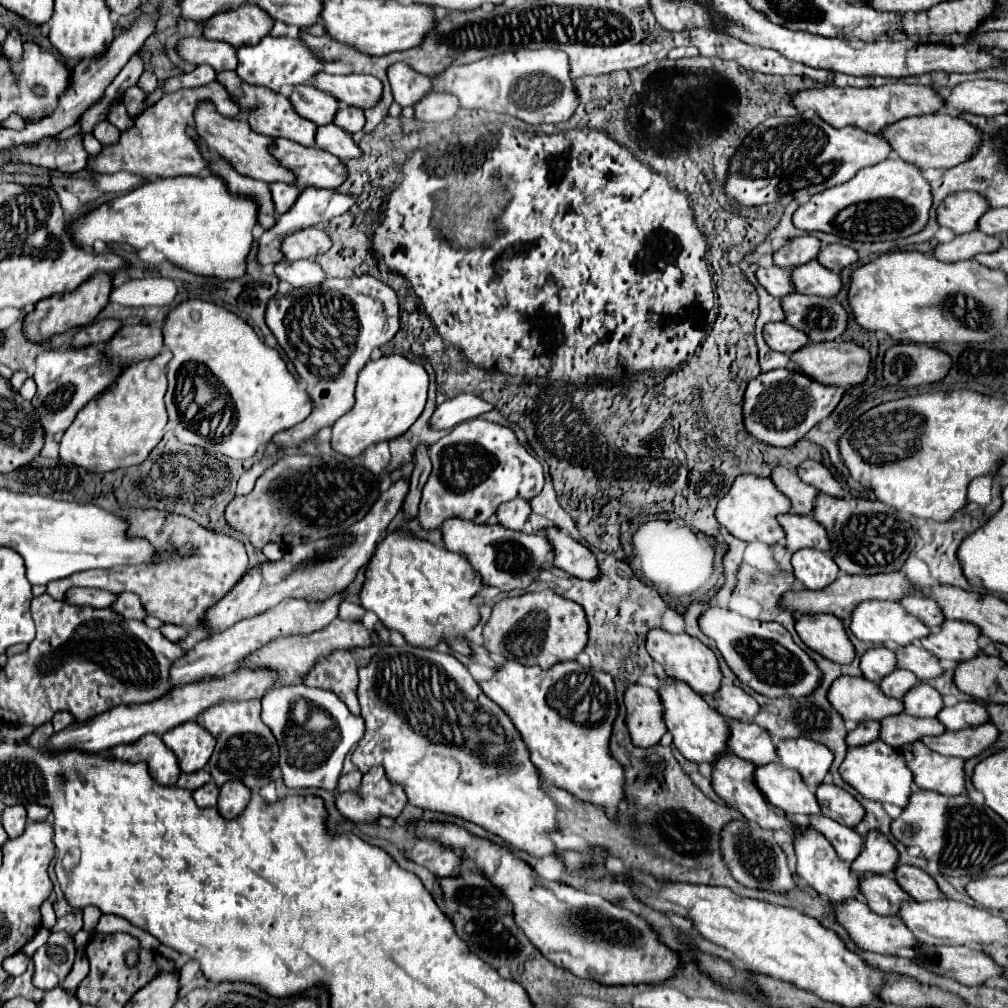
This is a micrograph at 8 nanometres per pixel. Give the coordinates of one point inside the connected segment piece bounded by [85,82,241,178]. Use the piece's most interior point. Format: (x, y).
(173, 151)

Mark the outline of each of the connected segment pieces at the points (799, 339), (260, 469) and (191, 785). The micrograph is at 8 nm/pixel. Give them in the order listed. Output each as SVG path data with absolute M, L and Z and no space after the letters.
M769 322L763 328L763 338L769 344L769 348L789 354L793 354L795 350L803 348L809 342L809 338L801 330L787 326L785 322Z
M261 460L257 464L253 464L241 478L239 478L239 484L237 484L237 494L249 494L255 486L255 480L267 470L269 462L267 460Z
M199 770L199 772L191 772L191 774L181 774L179 776L179 782L177 782L177 786L181 786L181 788L187 788L187 790L195 790L195 788L199 788L199 786L203 786L203 784L207 784L211 780L211 774L207 772L207 770Z

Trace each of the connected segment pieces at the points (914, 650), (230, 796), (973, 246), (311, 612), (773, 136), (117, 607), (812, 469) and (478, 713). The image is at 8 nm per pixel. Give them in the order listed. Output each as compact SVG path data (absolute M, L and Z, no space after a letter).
M919 644L899 646L895 648L895 656L897 656L897 668L913 672L919 680L929 680L943 672L937 658Z
M229 780L221 786L217 810L223 818L235 818L249 804L249 798L251 798L251 790L243 782Z
M973 230L955 236L951 242L937 244L933 256L939 258L941 262L959 262L959 260L969 260L981 252L995 252L999 246L1001 242L995 236L987 236L979 230Z
M341 594L333 596L321 604L307 604L305 600L283 600L277 608L271 608L259 616L245 618L231 628L223 632L215 632L209 638L197 642L191 650L187 650L181 658L177 658L171 668L169 668L169 684L179 686L179 684L191 684L199 682L203 678L211 676L223 676L231 672L231 668L237 668L237 662L251 654L255 648L261 648L263 644L279 638L279 636L289 636L289 634L299 634L299 632L315 632L315 628L323 628L323 624L329 624L331 620L337 618L337 608L341 602Z
M815 114L791 116L791 118L767 118L763 124L755 126L737 152L729 160L727 180L725 180L725 196L743 206L759 206L767 202L789 202L799 196L813 196L831 186L843 184L851 180L861 168L873 166L885 160L891 152L891 146L877 134L863 132L855 126L845 126L841 130L831 128Z
M121 592L117 594L117 600L111 604L113 612L121 614L123 618L133 618L133 620L143 620L147 614L139 602L139 596L131 592Z
M805 460L803 464L797 466L797 474L799 474L799 478L801 478L805 484L815 486L815 488L817 488L819 492L823 492L823 494L831 494L831 496L837 496L837 498L843 496L841 484L833 478L833 474L831 474L821 462Z
M405 644L405 646L383 646L383 650L379 650L371 662L363 668L359 668L359 688L357 688L357 696L359 696L359 704L361 704L361 716L365 718L365 726L367 732L363 736L363 740L357 744L357 748L351 754L353 764L365 774L369 772L369 768L373 766L383 766L387 772L387 778L403 784L407 798L411 804L419 806L419 808L429 808L429 810L437 810L437 812L445 812L445 814L455 814L461 816L465 820L471 820L479 826L483 826L485 830L501 836L505 842L513 844L519 850L529 852L531 856L549 856L549 854L557 854L555 844L549 840L549 834L557 830L557 806L555 802L539 788L539 772L537 768L531 764L529 756L527 756L527 748L519 736L519 732L515 730L515 726L511 724L509 716L497 708L497 704L493 704L479 688L479 684L473 680L473 676L467 672L467 668L451 654L443 654L437 650L429 650L429 648L419 648L413 644Z

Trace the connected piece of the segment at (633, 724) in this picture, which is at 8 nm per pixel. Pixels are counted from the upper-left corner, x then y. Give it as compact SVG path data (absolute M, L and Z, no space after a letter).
M631 684L625 688L623 702L627 708L625 726L633 744L641 748L657 744L667 730L663 724L663 706L659 704L657 692L641 684Z

